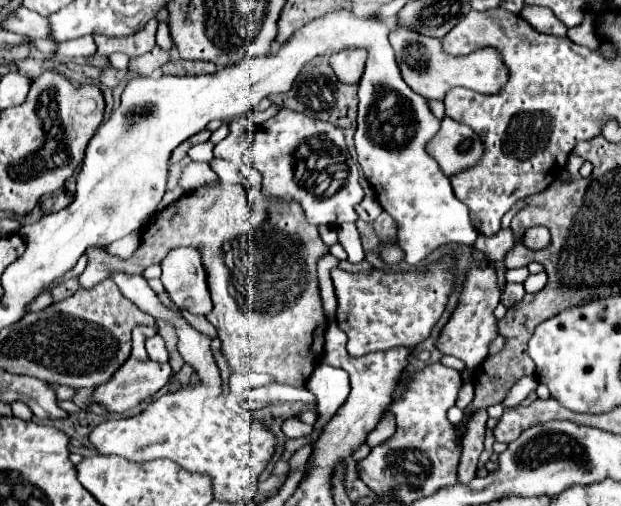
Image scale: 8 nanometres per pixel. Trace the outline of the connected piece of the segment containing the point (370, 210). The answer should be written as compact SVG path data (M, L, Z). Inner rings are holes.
M366 197L366 199L360 203L360 209L356 211L362 221L374 221L382 212L383 209L380 203L378 203L374 197Z

